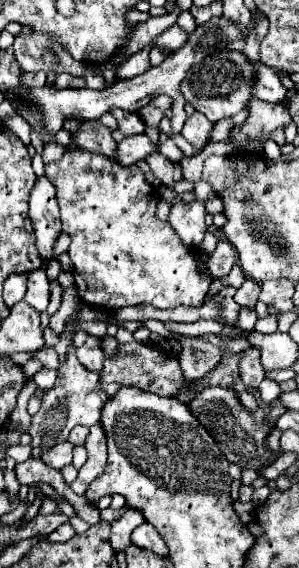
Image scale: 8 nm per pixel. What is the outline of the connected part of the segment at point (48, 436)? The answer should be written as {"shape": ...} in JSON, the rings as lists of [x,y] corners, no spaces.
{"shape":[[[70,345],[64,363],[58,369],[58,379],[54,387],[44,395],[40,411],[32,417],[32,427],[28,433],[32,435],[32,455],[40,457],[50,447],[68,439],[68,433],[76,425],[92,425],[100,421],[100,409],[108,395],[100,391],[100,377],[96,371],[88,371],[80,361],[76,361],[76,347]]]}

